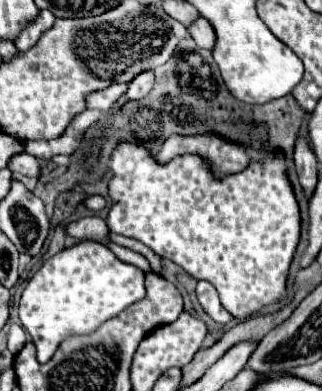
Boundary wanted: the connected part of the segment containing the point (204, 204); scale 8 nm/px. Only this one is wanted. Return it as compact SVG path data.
M119 144L115 150L113 150L113 156L111 156L111 172L113 172L113 178L109 182L109 196L111 200L115 202L109 210L109 216L107 216L107 226L115 232L115 234L123 234L123 236L129 236L129 238L135 238L139 242L143 242L145 246L149 246L151 250L159 252L161 258L169 258L173 260L175 264L181 264L181 268L190 274L197 280L207 280L213 284L219 294L219 300L221 300L221 306L230 312L234 318L242 319L255 312L259 312L263 306L267 304L273 304L281 298L285 298L285 280L287 280L287 272L289 272L289 264L291 264L291 258L295 254L295 248L297 248L297 242L299 242L299 204L295 200L295 194L293 194L293 188L289 184L289 178L285 176L285 168L283 168L283 154L281 152L275 152L271 158L265 158L263 162L253 162L249 164L243 172L239 174L231 174L231 176L225 176L221 180L215 180L207 162L203 158L197 158L197 156L181 156L181 158L175 158L175 162L169 162L165 166L157 164L153 160L153 156L143 148L143 146L137 146L137 144Z

